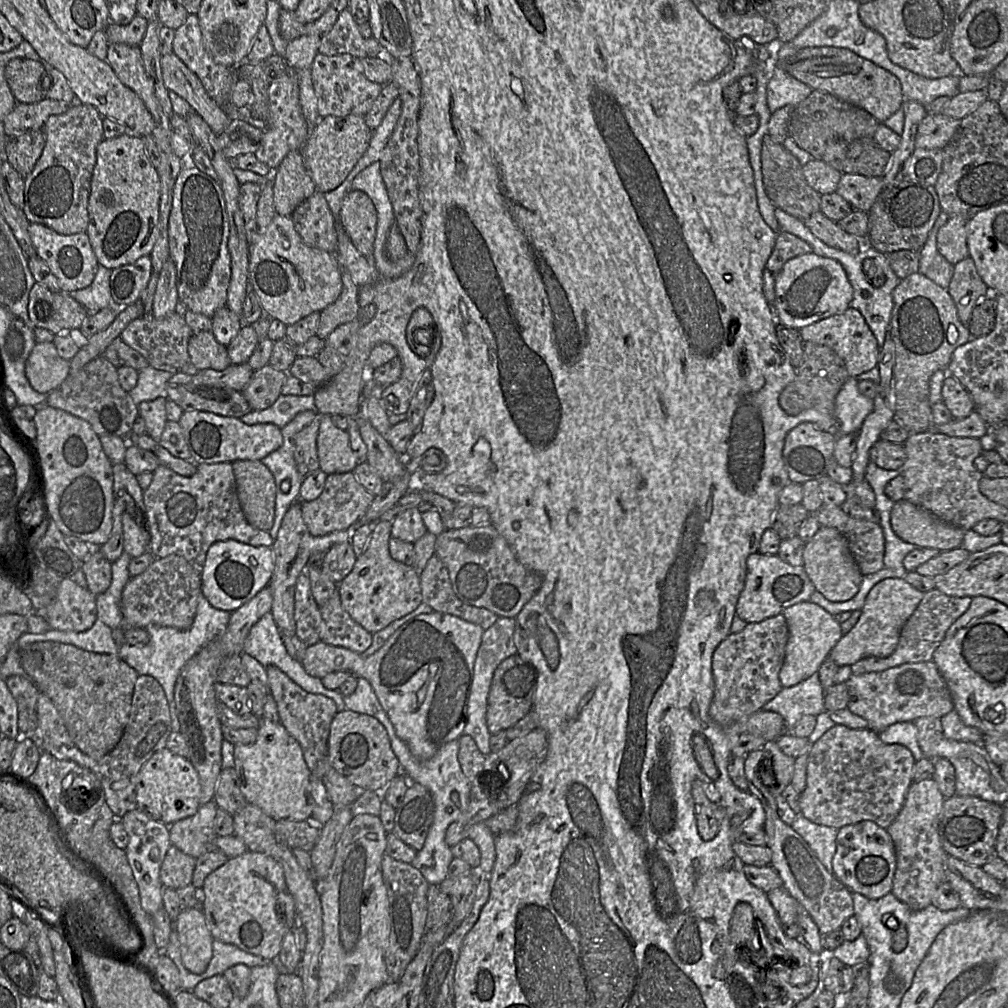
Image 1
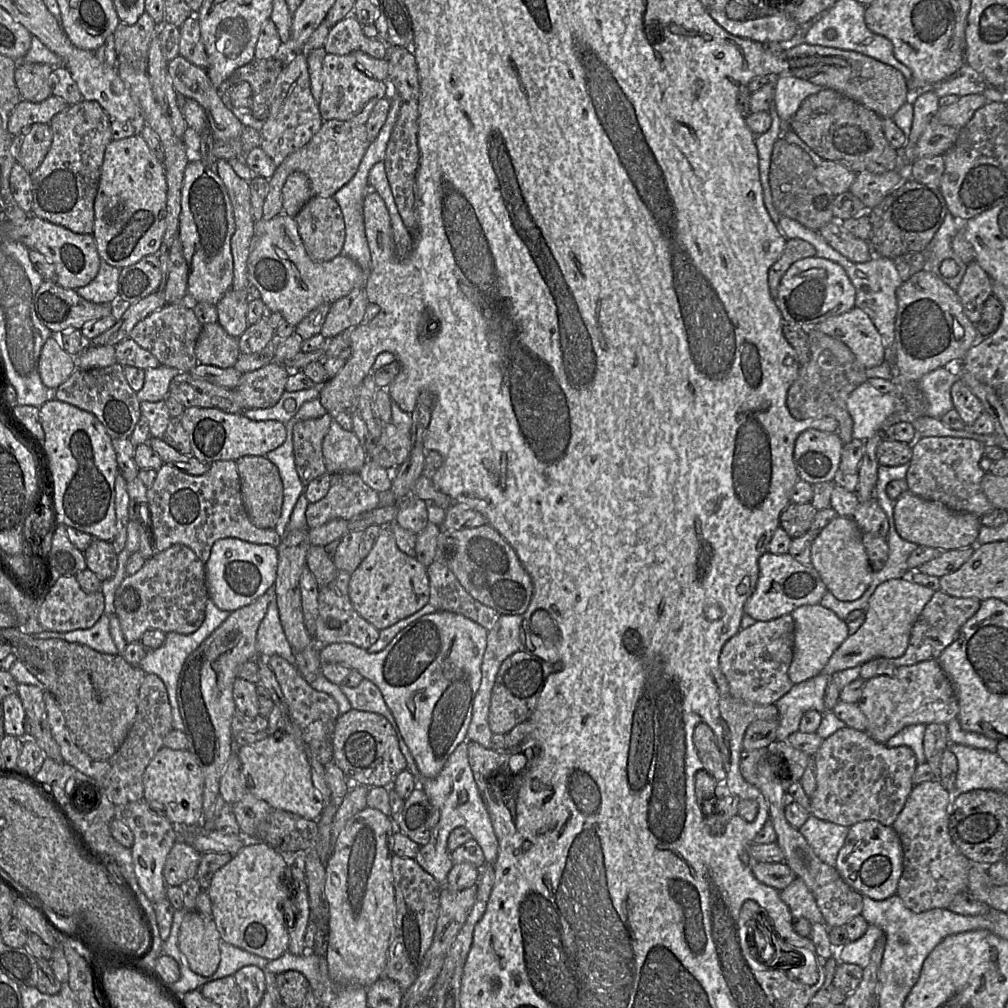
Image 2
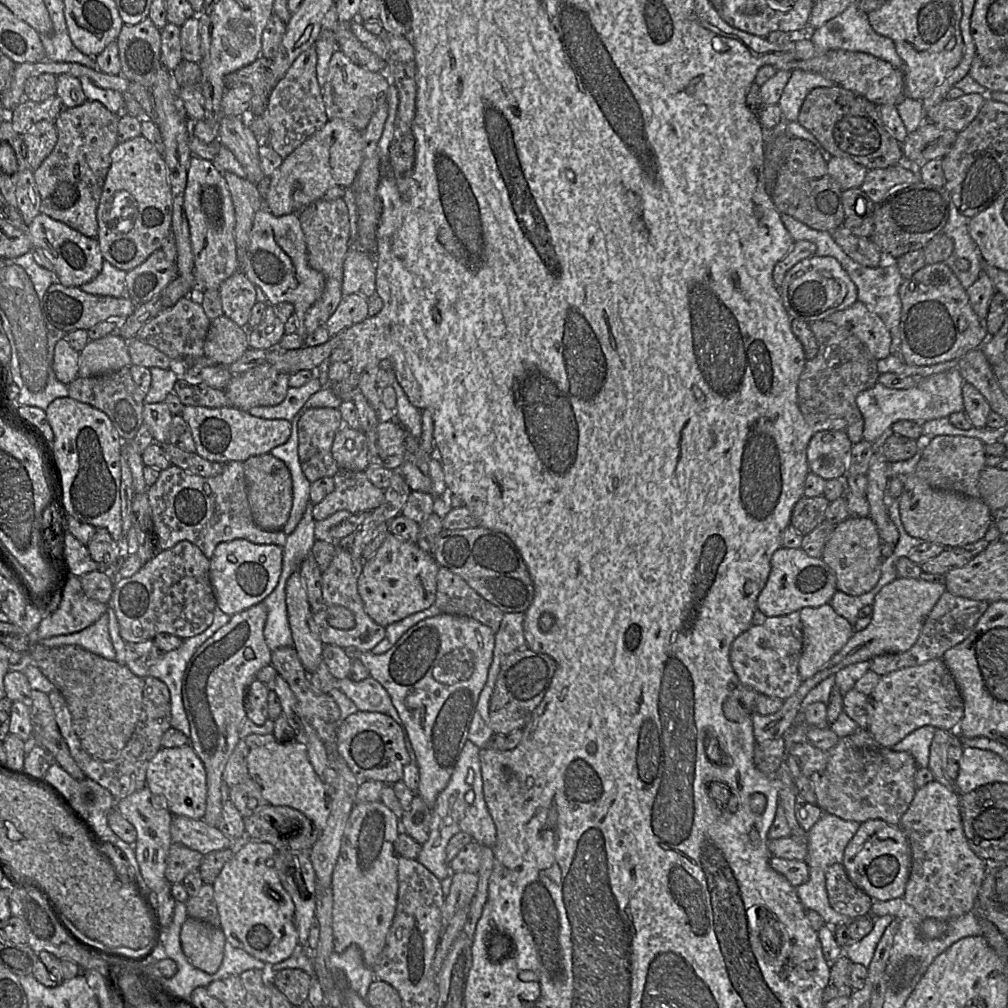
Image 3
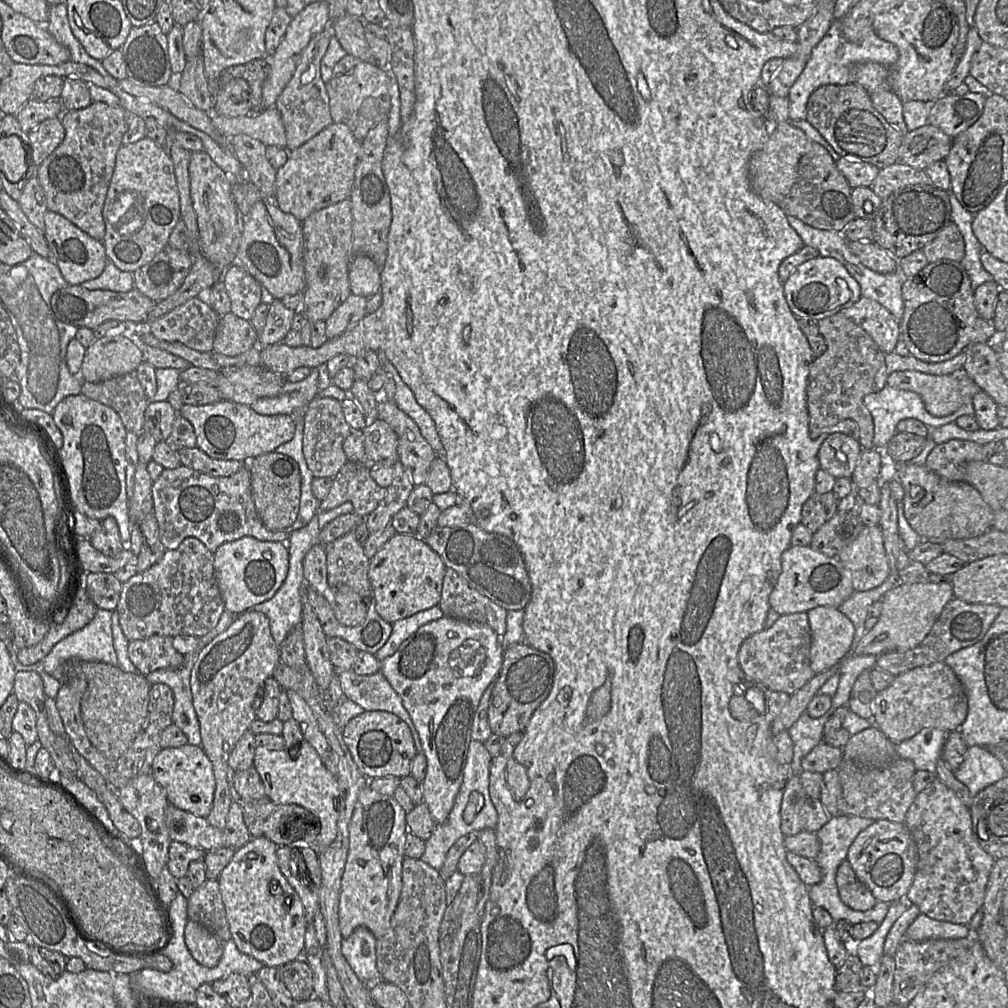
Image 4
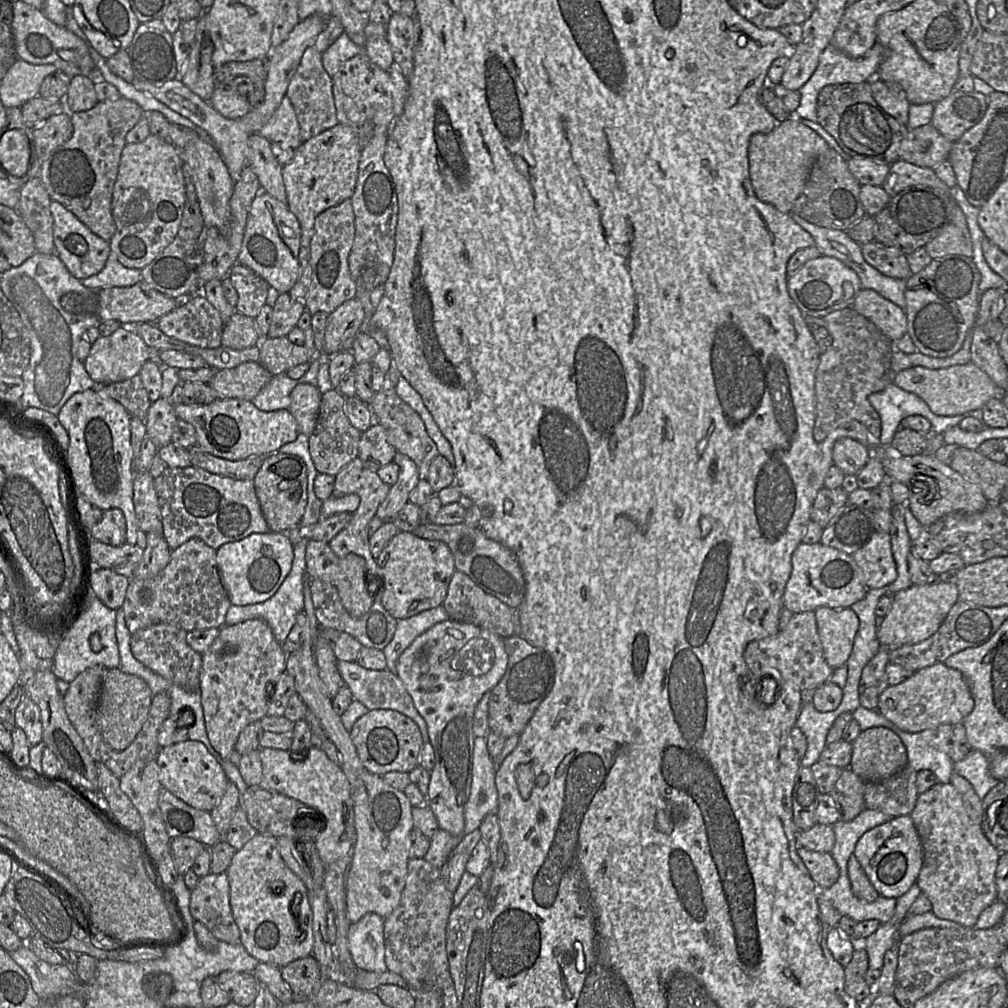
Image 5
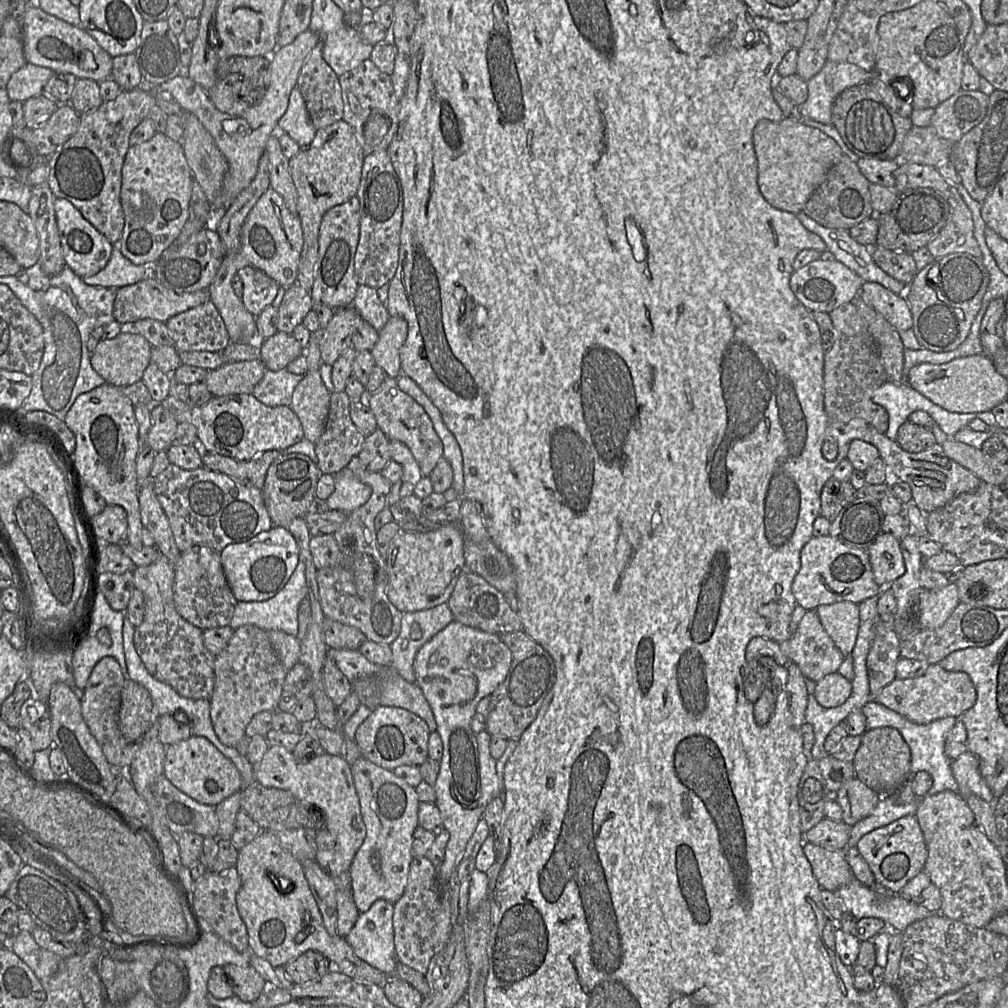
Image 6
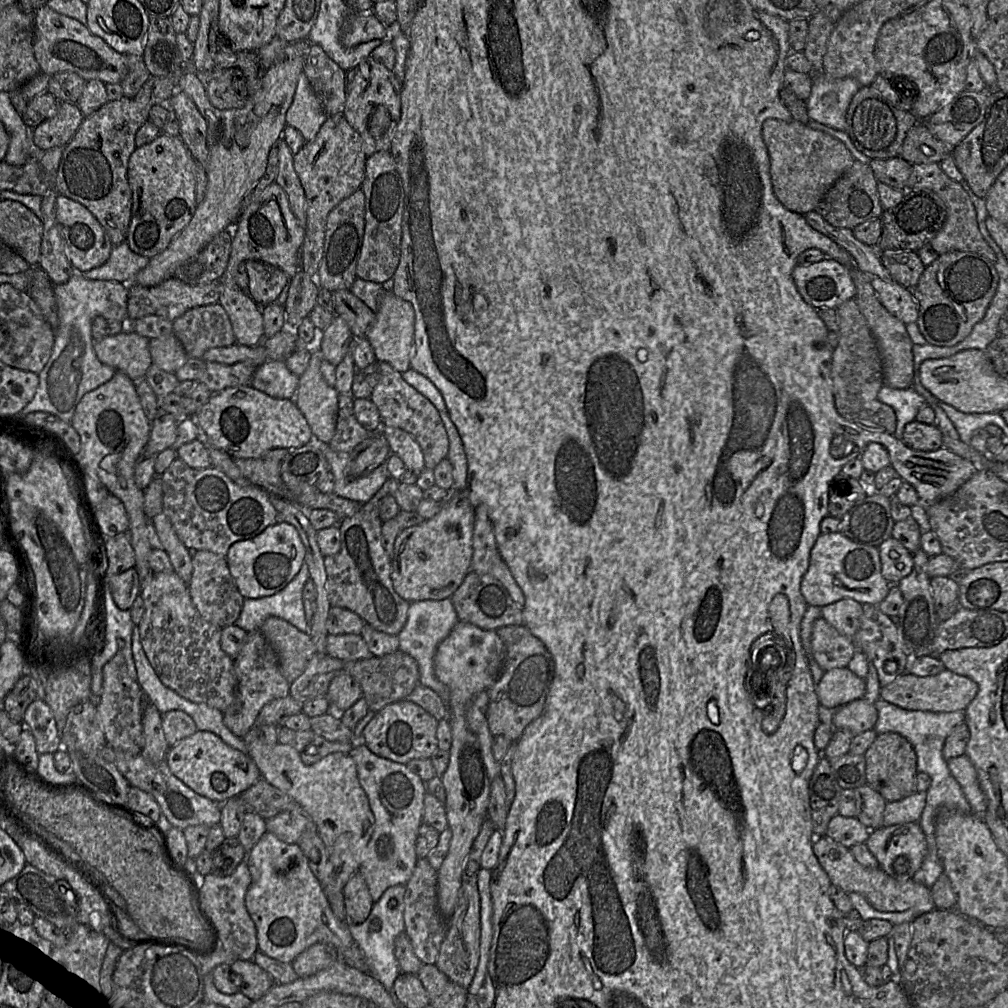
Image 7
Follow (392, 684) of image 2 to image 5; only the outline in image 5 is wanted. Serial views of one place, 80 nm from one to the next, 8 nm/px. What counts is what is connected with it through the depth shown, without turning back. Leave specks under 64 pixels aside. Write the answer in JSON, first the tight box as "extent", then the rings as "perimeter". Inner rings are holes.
{"extent":[395,618,507,837],"perimeter":[[[450,618],[415,638],[396,663],[395,673],[425,720],[428,740],[435,752],[425,805],[435,814],[439,827],[454,837],[464,835],[464,807],[471,793],[475,710],[483,695],[501,680],[507,665],[501,637]]]}

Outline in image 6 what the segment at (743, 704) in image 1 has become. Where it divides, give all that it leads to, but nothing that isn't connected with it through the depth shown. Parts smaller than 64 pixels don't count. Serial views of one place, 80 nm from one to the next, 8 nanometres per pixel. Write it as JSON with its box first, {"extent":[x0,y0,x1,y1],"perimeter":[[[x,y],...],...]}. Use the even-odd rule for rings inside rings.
{"extent":[745,611,845,683],"perimeter":[[[806,611],[801,618],[796,631],[785,641],[776,642],[762,637],[752,638],[745,651],[746,661],[757,679],[772,677],[777,680],[777,675],[787,675],[775,670],[775,665],[785,667],[789,663],[794,663],[803,676],[813,683],[820,681],[825,676],[838,671],[845,656],[837,648],[833,640],[823,628],[816,611]],[[767,660],[765,665],[762,661]]]}

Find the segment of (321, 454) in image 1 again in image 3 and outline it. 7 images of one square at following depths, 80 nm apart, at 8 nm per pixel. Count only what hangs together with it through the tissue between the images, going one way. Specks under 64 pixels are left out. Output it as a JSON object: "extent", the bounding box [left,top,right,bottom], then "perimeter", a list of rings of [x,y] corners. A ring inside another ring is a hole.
{"extent":[331,425,369,471],"perimeter":[[[343,425],[335,435],[331,452],[340,469],[365,471],[369,466],[368,441],[361,430]]]}

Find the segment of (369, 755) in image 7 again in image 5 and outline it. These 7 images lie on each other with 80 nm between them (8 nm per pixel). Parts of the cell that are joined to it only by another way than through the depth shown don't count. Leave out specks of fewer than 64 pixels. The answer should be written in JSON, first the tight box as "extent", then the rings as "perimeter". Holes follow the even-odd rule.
{"extent":[346,770,414,924],"perimeter":[[[363,770],[353,785],[353,807],[356,841],[346,879],[346,915],[351,924],[368,913],[375,913],[386,919],[399,905],[406,883],[408,861],[411,858],[410,835],[414,829],[413,806],[404,792],[391,787],[382,776],[369,771]]]}

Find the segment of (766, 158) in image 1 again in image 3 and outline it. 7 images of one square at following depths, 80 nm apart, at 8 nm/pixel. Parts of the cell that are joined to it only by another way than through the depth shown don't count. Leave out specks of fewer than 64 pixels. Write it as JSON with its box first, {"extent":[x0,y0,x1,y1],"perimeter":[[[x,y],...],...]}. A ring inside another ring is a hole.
{"extent":[771,138,846,232],"perimeter":[[[791,138],[789,153],[778,172],[771,197],[780,213],[788,214],[812,229],[830,232],[842,227],[846,217],[843,190],[828,173],[828,159],[820,146],[818,148],[808,140]]]}

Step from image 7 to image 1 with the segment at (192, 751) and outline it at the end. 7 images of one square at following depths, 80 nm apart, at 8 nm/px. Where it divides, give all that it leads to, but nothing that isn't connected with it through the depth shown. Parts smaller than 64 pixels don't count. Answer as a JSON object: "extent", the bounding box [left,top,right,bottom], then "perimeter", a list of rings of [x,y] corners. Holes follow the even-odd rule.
{"extent":[136,747,201,826],"perimeter":[[[167,747],[156,752],[141,768],[136,785],[137,808],[152,819],[168,826],[193,816],[200,807],[201,784],[199,775],[185,757]]]}

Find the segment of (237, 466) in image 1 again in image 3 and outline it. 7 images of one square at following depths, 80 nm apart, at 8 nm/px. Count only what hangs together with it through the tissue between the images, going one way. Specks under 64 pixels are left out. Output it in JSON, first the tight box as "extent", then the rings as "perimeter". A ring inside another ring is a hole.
{"extent":[243,453,293,531],"perimeter":[[[271,453],[252,456],[243,462],[247,496],[255,524],[265,531],[279,531],[289,519],[293,486],[286,464]]]}

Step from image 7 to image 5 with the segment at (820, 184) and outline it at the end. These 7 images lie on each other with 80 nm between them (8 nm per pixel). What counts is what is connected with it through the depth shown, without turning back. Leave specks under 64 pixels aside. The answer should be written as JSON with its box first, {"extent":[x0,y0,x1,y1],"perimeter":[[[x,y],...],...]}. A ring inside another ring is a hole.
{"extent":[748,116,829,213],"perimeter":[[[792,116],[767,133],[754,133],[748,147],[749,174],[757,198],[784,213],[793,213],[795,200],[802,193],[816,158],[829,149],[814,130]]]}

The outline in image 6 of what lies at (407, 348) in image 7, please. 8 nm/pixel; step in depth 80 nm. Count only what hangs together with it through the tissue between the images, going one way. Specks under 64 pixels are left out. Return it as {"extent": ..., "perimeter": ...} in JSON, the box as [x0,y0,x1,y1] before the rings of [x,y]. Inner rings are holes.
{"extent":[371,316,407,378],"perimeter":[[[390,316],[383,329],[378,332],[378,341],[371,353],[376,365],[389,377],[398,378],[402,375],[400,351],[407,334],[407,321],[400,316]]]}

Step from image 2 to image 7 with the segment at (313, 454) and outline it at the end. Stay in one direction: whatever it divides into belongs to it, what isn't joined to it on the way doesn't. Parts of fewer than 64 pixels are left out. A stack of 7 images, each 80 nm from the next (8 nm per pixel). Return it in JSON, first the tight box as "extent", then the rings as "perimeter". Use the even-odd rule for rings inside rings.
{"extent":[328,395,369,453],"perimeter":[[[338,395],[338,418],[333,438],[328,443],[335,452],[351,453],[357,445],[366,440],[369,433],[357,420],[353,395]]]}

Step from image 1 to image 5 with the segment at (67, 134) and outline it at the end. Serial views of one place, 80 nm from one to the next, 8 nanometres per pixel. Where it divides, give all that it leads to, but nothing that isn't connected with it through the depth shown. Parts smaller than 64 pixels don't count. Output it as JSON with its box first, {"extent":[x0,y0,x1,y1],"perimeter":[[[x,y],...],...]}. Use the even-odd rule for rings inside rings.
{"extent":[38,97,146,242],"perimeter":[[[120,97],[115,101],[100,101],[90,110],[70,114],[73,125],[72,136],[60,147],[57,147],[41,164],[38,177],[52,201],[62,204],[91,232],[109,242],[116,231],[111,204],[121,153],[126,145],[125,138],[127,133],[146,113],[136,102]]]}

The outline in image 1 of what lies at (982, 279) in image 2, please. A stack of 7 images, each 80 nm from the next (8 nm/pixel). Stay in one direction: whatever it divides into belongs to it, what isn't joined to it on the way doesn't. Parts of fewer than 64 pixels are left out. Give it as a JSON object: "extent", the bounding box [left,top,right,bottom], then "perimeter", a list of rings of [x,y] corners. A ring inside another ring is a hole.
{"extent":[946,257,991,325],"perimeter":[[[969,257],[953,265],[951,280],[946,290],[955,303],[959,320],[965,325],[979,301],[991,294]]]}

